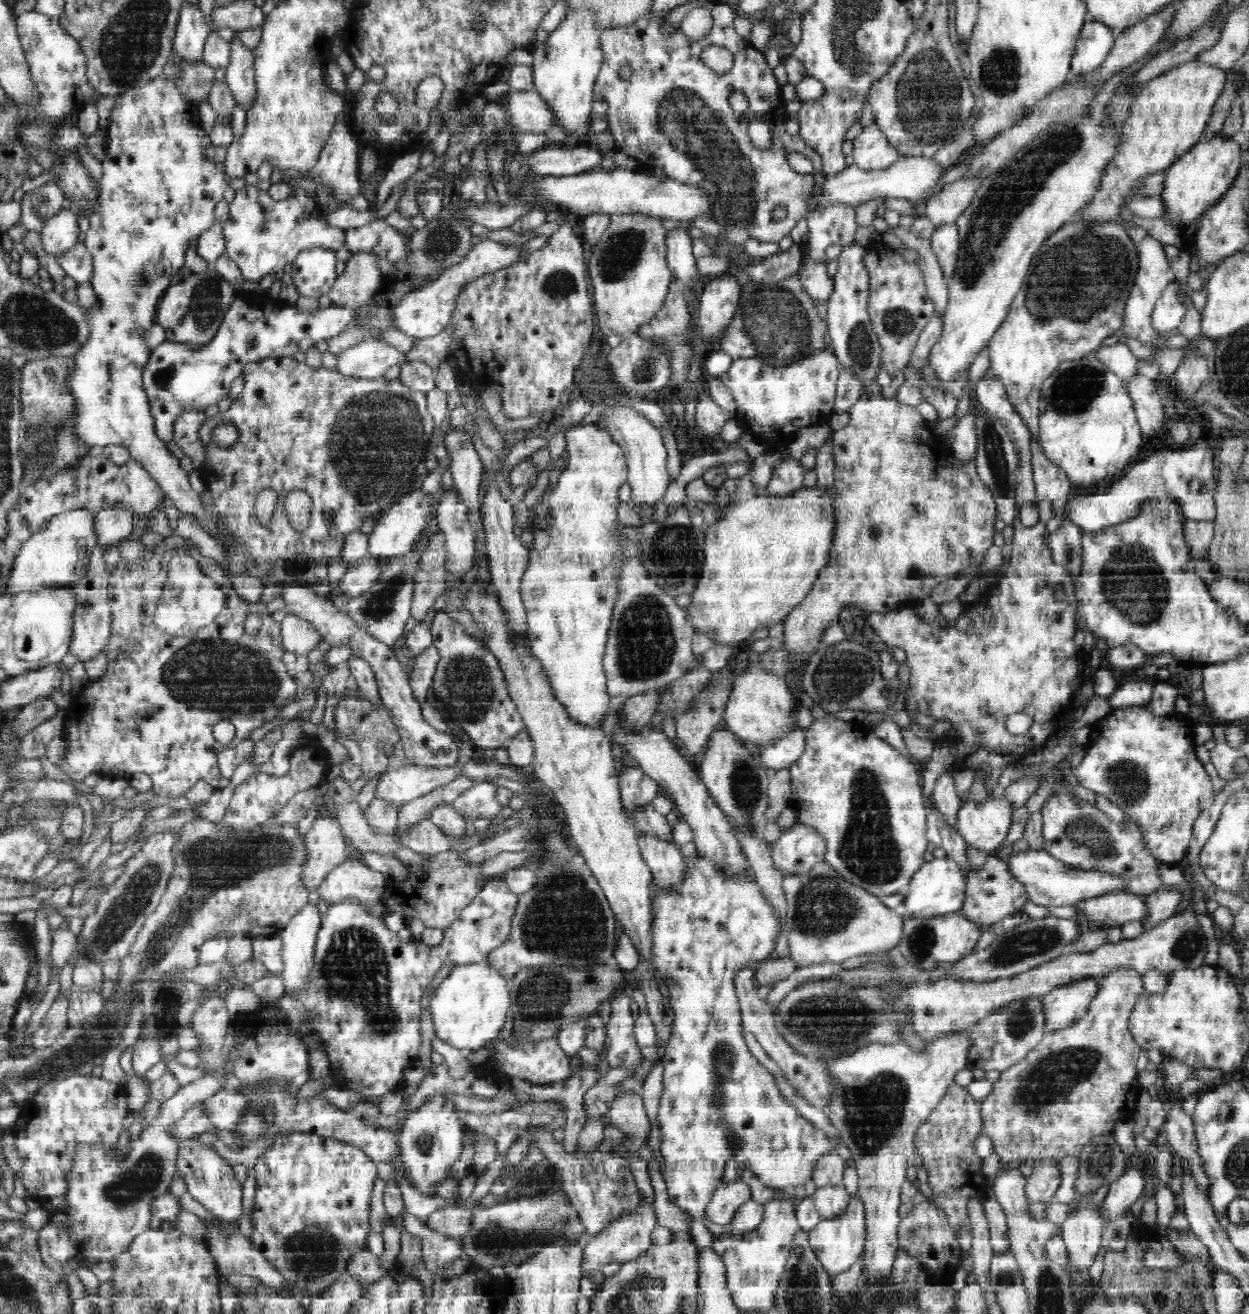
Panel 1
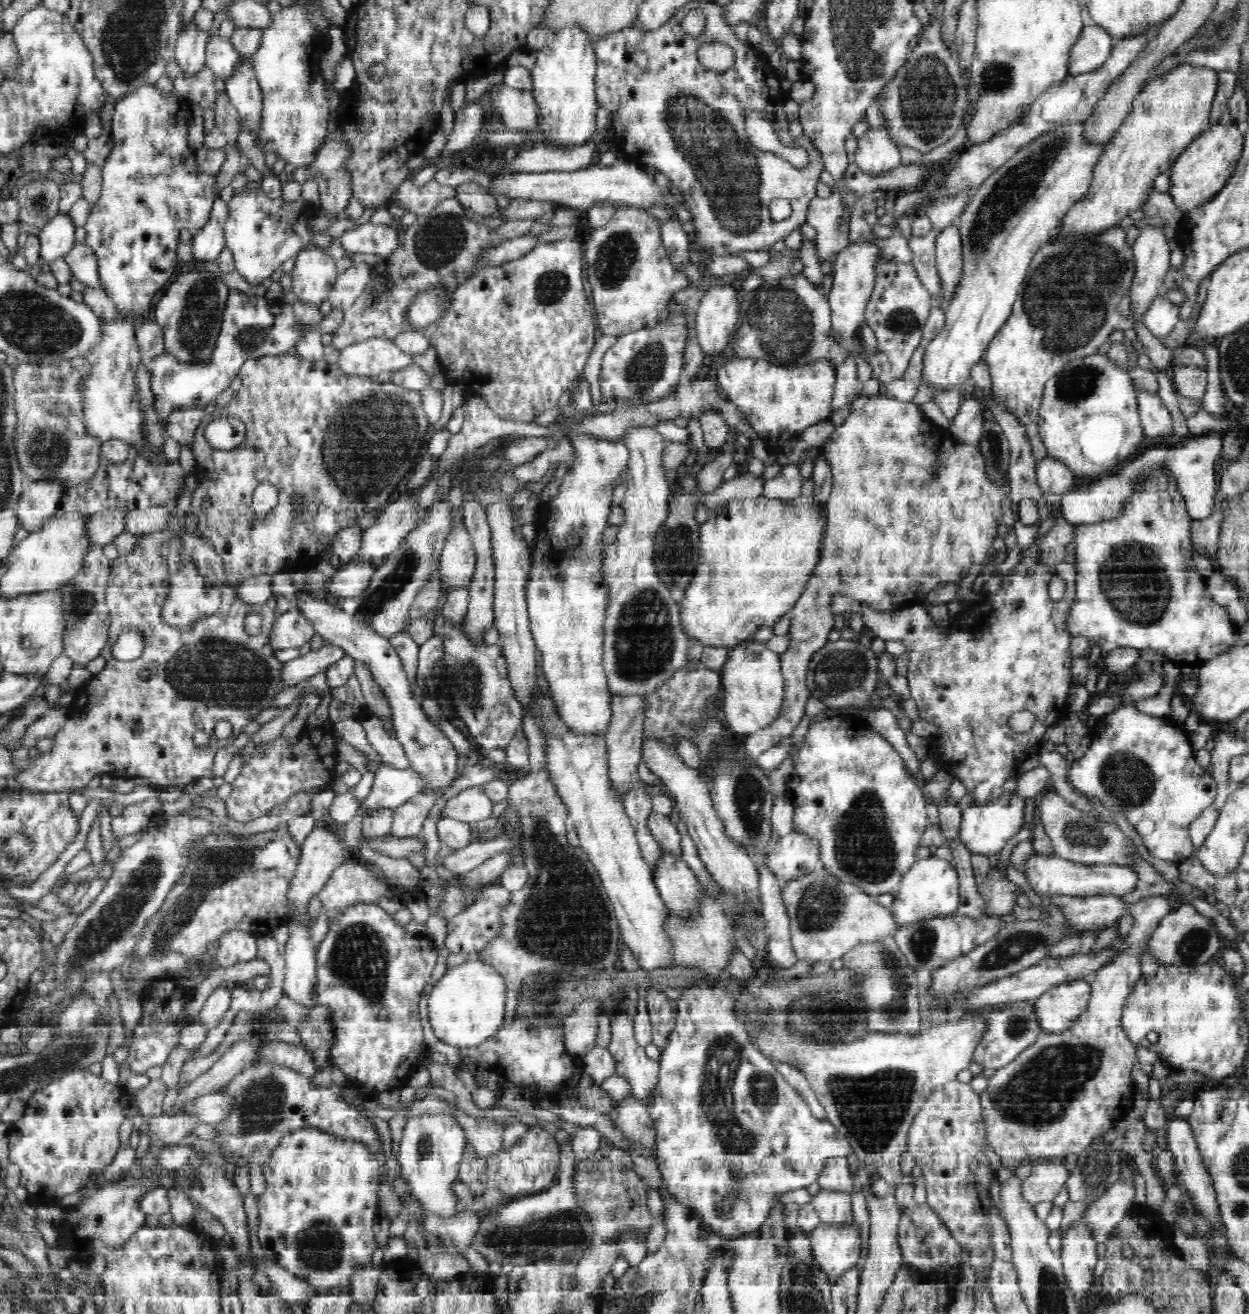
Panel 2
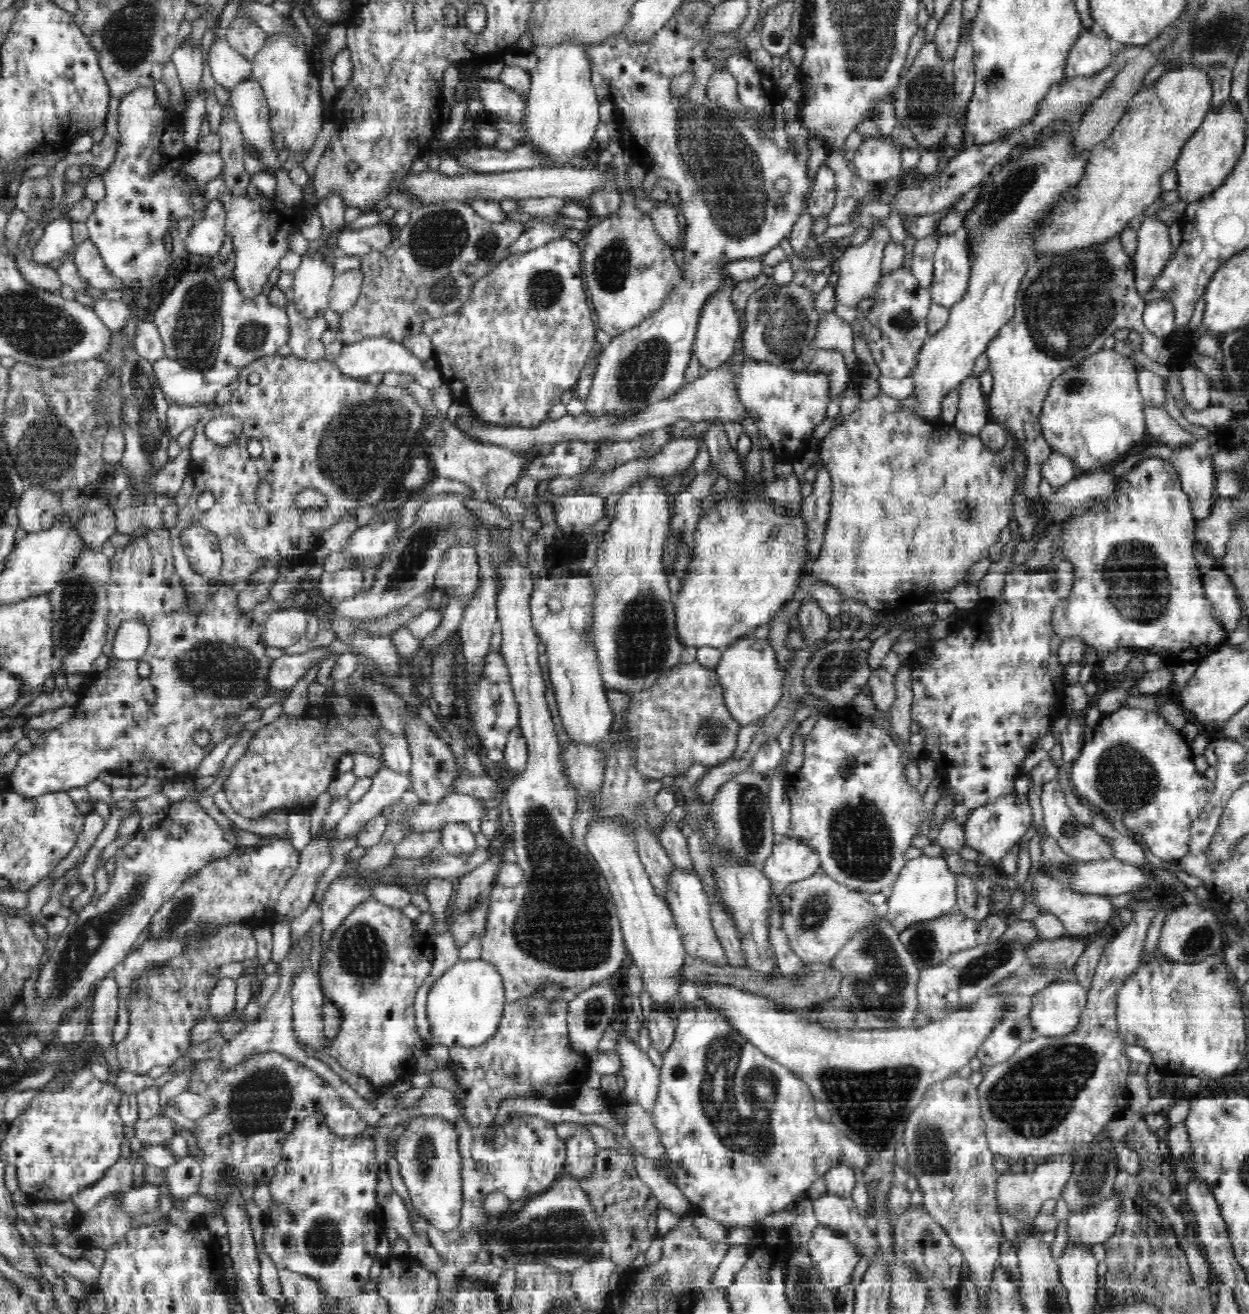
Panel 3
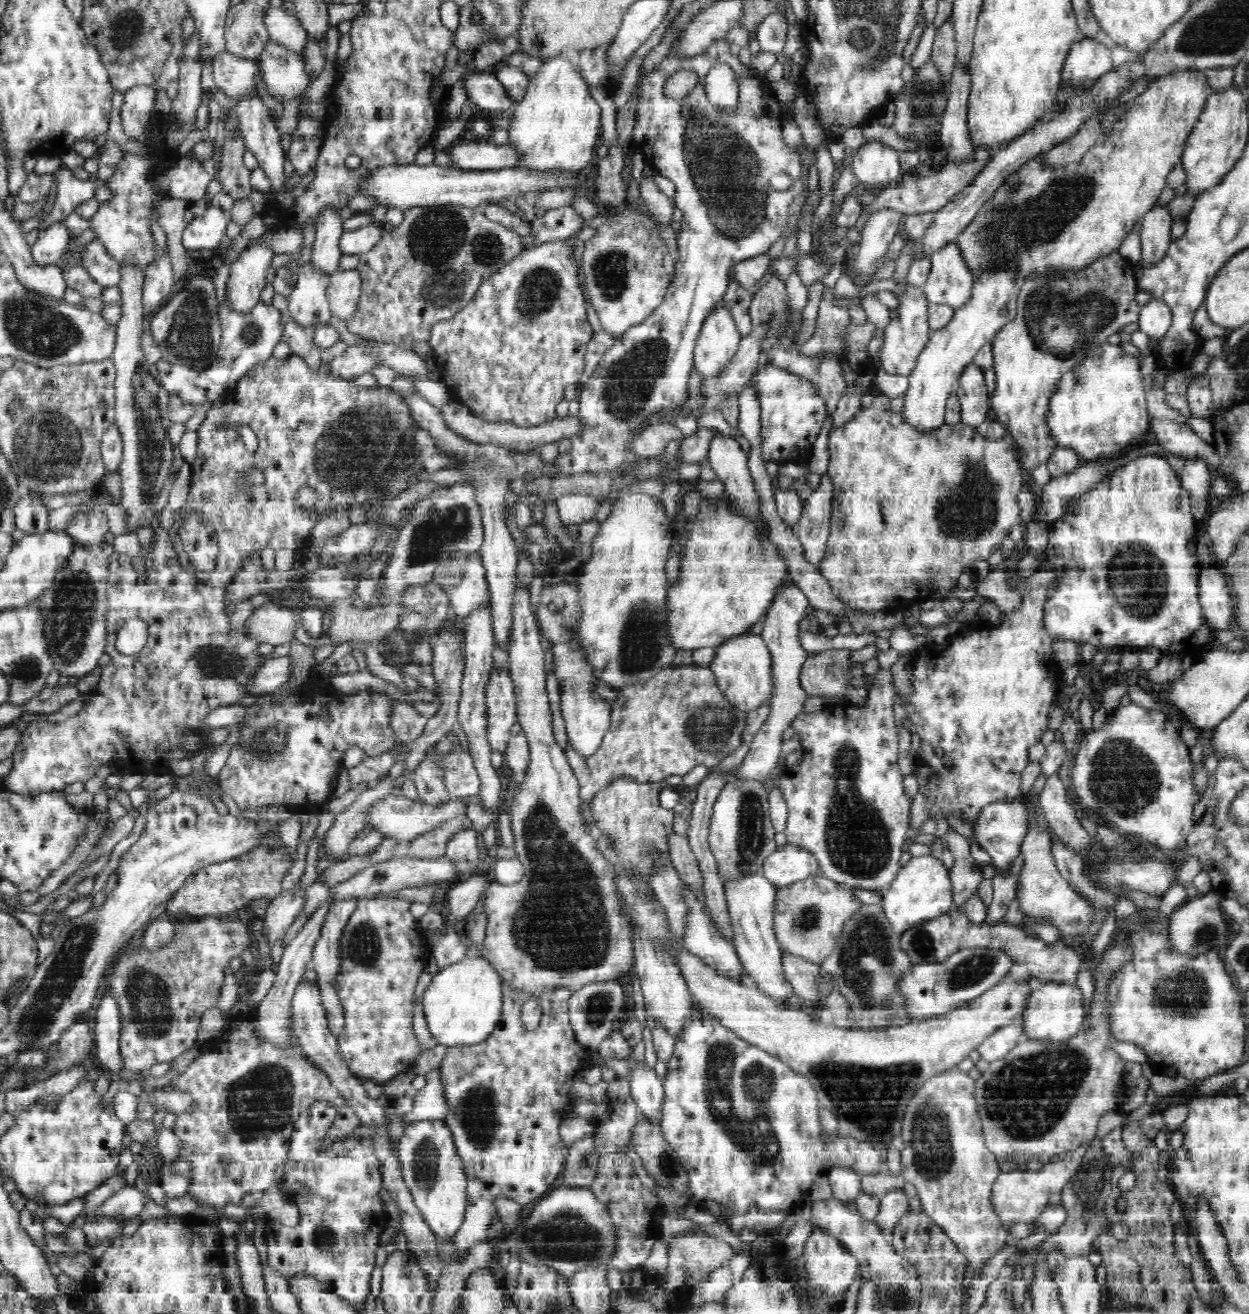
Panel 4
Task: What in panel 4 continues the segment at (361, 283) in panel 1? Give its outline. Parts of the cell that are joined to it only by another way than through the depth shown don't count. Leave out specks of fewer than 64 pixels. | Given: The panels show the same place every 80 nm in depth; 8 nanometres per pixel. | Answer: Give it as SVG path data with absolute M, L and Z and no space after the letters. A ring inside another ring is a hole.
M356 269L335 271L330 275L326 296L333 316L345 322L353 320L361 297L361 284L361 275Z

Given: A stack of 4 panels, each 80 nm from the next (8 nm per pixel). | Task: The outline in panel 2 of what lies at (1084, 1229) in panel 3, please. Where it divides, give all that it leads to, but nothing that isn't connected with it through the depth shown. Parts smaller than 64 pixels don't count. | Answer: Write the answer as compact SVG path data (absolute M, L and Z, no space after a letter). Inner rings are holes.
M1134 1174L1121 1177L1114 1186L1109 1187L1100 1199L1091 1203L1084 1216L1078 1221L1085 1222L1093 1231L1094 1239L1106 1242L1120 1222L1127 1216L1135 1200L1136 1184Z

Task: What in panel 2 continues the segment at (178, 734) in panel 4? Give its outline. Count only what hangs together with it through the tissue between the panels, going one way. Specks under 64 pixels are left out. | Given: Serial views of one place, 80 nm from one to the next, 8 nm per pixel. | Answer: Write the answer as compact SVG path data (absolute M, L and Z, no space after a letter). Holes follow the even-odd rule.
M168 530L151 531L148 534L142 534L142 538L137 538L138 546L136 546L136 550L134 550L132 554L126 554L126 556L120 556L120 558L116 557L112 561L110 580L108 580L105 594L111 625L109 626L108 642L101 652L101 655L106 659L107 666L104 667L102 673L93 676L92 679L85 684L75 696L72 704L67 708L70 716L68 721L63 724L62 729L53 736L54 740L56 740L54 750L52 750L50 754L44 754L42 758L38 758L38 760L34 762L34 766L28 764L28 768L24 768L22 772L18 772L18 774L14 776L15 784L18 785L20 790L26 790L26 792L30 793L48 793L50 791L64 792L66 789L86 787L88 782L90 782L96 774L99 774L106 780L130 778L130 776L144 776L144 778L148 778L151 786L153 786L153 791L168 790L168 788L174 788L174 786L183 788L192 781L200 778L213 779L215 776L212 768L214 768L214 757L216 757L216 754L222 748L227 748L230 742L238 738L240 734L243 734L244 728L246 728L250 722L254 722L255 717L259 716L260 712L269 710L272 707L272 704L274 704L276 694L280 694L282 690L288 688L289 685L281 680L281 669L283 668L283 664L276 659L277 650L270 646L270 634L272 634L276 616L274 615L274 611L268 607L267 603L261 605L246 604L238 596L235 586L230 584L220 585L219 609L216 610L214 614L198 619L194 623L186 625L183 629L182 627L178 627L178 625L172 625L172 623L164 621L162 610L164 610L164 604L166 600L168 600L168 594L170 594L168 558L173 541L172 536L172 532L169 532ZM248 614L260 614L262 617L262 628L258 635L248 635L248 633L244 631L244 618L246 618ZM126 630L128 632L136 632L137 630L142 633L145 640L144 650L138 658L135 658L132 661L118 661L114 658L114 655L112 655L111 648L114 646L116 638L118 638L122 632L126 632ZM142 671L150 672L150 676L148 676L146 680L140 676ZM220 720L228 720L228 722L232 724L233 734L226 740L218 740L214 733L215 725L217 722L220 722ZM200 731L208 734L208 738L210 739L208 740L208 744L204 744L204 746L196 746L196 744L194 744L194 734Z

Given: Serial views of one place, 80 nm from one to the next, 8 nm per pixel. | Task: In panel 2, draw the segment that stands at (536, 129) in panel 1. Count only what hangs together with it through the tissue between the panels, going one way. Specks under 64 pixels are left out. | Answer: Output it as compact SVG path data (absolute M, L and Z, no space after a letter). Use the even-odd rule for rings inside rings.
M502 83L493 89L491 101L506 130L534 130L536 116L531 91L516 90Z

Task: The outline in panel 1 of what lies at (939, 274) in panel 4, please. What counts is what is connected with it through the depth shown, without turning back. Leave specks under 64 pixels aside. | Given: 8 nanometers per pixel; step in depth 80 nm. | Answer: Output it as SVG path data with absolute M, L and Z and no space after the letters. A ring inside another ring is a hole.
M956 222L935 228L930 245L932 245L932 251L934 251L934 255L943 269L944 276L949 280L956 270L958 252L961 246L959 227Z

